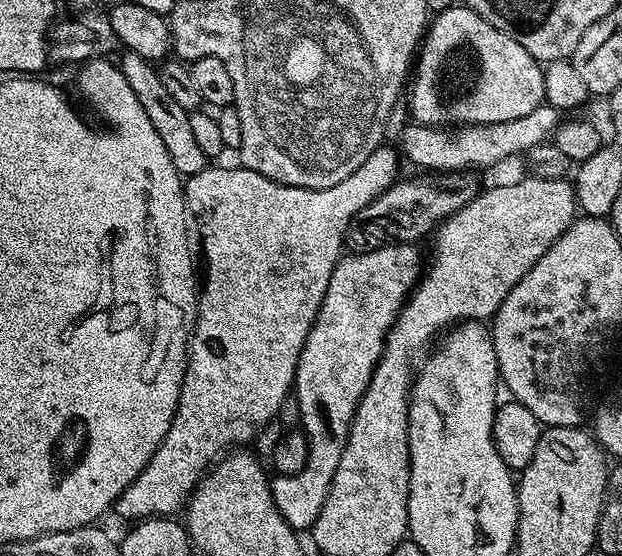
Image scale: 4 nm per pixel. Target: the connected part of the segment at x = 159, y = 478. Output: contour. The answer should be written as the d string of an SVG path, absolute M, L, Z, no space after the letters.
M384 143L378 149L349 175L349 179L341 179L328 189L302 189L301 187L289 187L277 183L273 179L265 179L265 175L257 175L257 171L249 171L242 167L235 169L214 169L208 167L202 169L200 173L194 173L192 177L186 178L185 196L187 199L187 212L193 218L193 225L199 228L199 245L203 248L203 261L201 257L201 288L199 289L199 303L195 310L195 327L191 331L191 340L189 342L189 352L187 355L187 370L183 376L183 386L181 395L177 403L177 411L173 415L173 423L169 423L169 431L165 431L165 439L161 447L153 450L149 463L143 469L142 473L133 479L133 483L122 493L115 501L114 512L119 512L127 520L127 523L138 523L146 521L149 517L171 517L175 512L182 510L186 506L190 496L195 491L196 485L203 479L203 474L211 468L212 464L220 460L221 455L226 454L232 447L243 447L246 441L251 441L259 432L263 425L267 425L279 413L279 408L283 405L283 400L288 400L295 384L295 372L299 356L303 350L303 344L307 338L307 333L313 327L317 319L317 311L325 299L325 291L329 287L329 279L333 275L335 265L338 263L341 254L345 249L345 234L353 215L373 199L377 199L391 188L397 180L395 174L395 157L397 153L389 147L390 144Z

